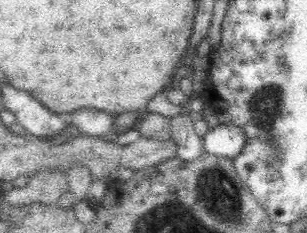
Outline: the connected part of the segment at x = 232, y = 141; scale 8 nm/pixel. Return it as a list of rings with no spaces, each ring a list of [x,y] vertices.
[[[219,124],[203,136],[203,150],[210,155],[233,159],[244,148],[246,135],[234,124]]]

